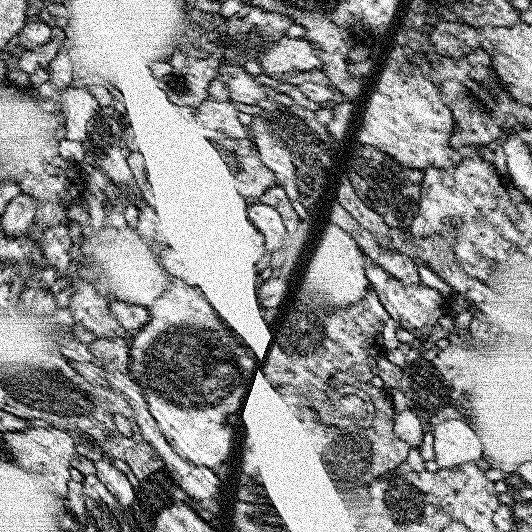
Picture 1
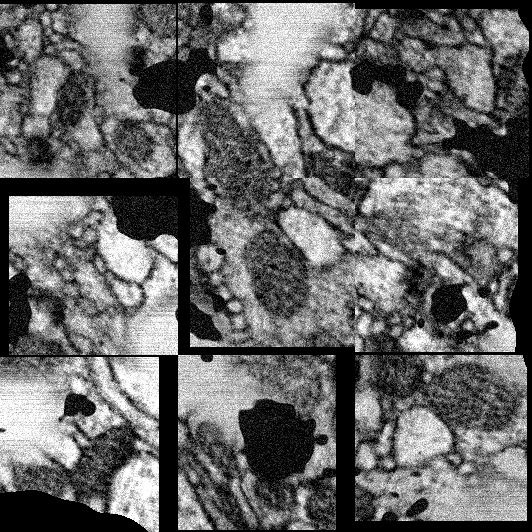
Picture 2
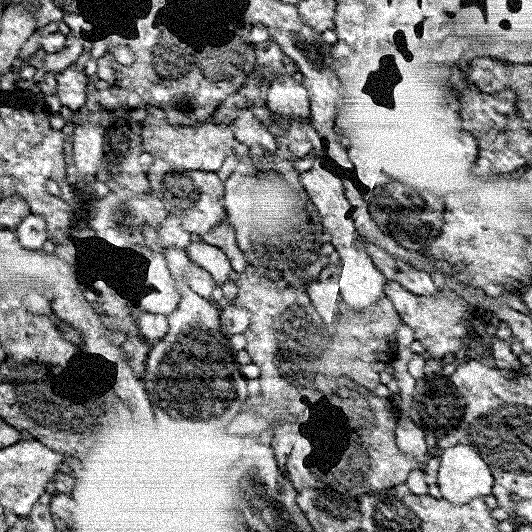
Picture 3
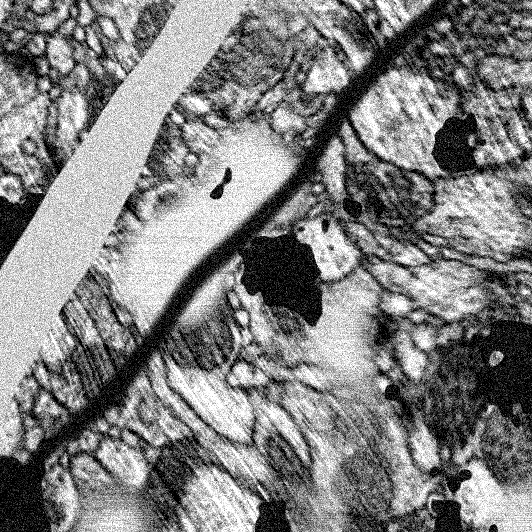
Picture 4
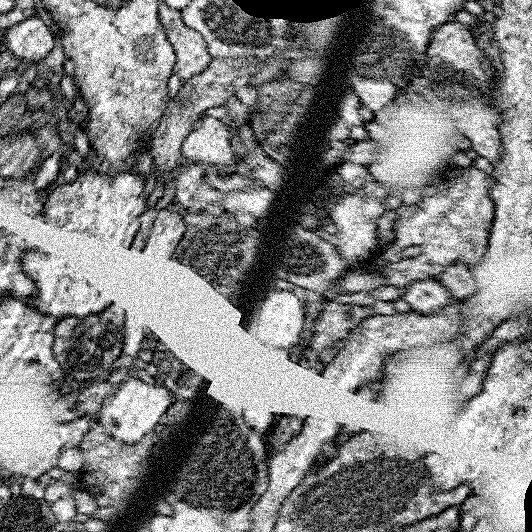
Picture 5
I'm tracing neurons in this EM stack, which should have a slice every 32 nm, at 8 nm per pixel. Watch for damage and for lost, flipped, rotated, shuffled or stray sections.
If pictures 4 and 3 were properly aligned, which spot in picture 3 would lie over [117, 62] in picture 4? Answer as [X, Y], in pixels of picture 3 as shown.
[130, 86]

